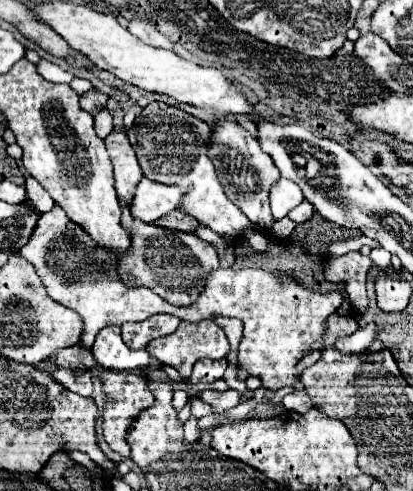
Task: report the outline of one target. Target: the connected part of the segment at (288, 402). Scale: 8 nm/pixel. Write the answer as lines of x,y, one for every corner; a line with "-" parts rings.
296,387
296,391
288,393
288,395
284,397
282,405
284,405
284,409
288,409
288,411
298,411
298,413
306,413
306,411
312,407
310,397
306,395
306,391
302,391
302,387

